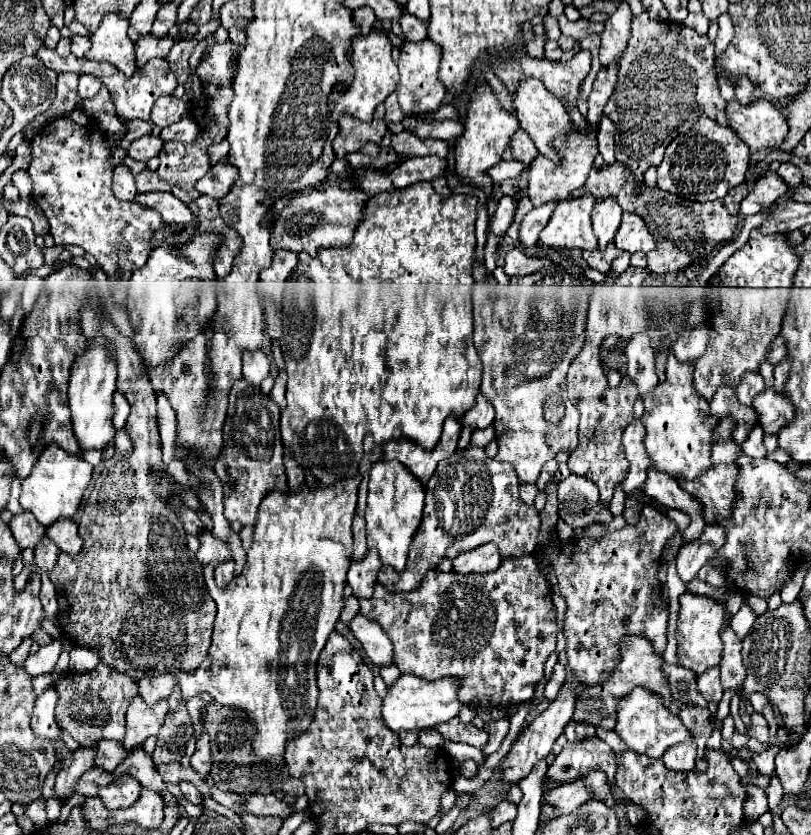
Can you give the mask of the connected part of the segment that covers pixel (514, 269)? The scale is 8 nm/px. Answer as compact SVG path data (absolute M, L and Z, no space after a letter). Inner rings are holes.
M513 248L505 254L505 274L507 276L527 276L533 274L537 270L541 270L543 266L547 266L549 260L547 258L539 258L539 256L527 256L523 250Z

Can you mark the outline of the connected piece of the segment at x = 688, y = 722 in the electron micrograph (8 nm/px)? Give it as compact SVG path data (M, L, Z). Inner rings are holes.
M683 706L681 710L677 710L677 716L685 724L685 728L693 732L693 740L697 744L697 760L701 760L705 754L707 738L711 736L715 726L715 718L707 708L697 708L697 706Z

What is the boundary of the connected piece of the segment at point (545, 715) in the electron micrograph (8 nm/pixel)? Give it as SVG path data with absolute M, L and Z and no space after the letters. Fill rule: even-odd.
M561 686L561 690L559 690L555 702L551 702L551 706L549 706L545 712L541 712L541 714L531 722L531 726L525 728L523 734L513 742L511 752L503 758L503 764L505 764L503 776L505 776L507 782L525 778L525 776L531 772L531 768L535 766L535 762L541 760L541 758L545 758L545 756L551 752L551 748L553 748L557 736L563 734L563 728L565 728L565 726L569 724L569 720L571 720L573 706L575 706L575 696L577 696L577 694L575 694L573 688Z

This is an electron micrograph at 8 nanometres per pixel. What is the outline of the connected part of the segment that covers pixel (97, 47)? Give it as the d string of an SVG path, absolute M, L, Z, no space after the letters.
M109 14L103 18L97 32L91 34L91 50L85 54L87 60L109 62L121 70L127 78L137 70L135 44L127 36L127 20Z

